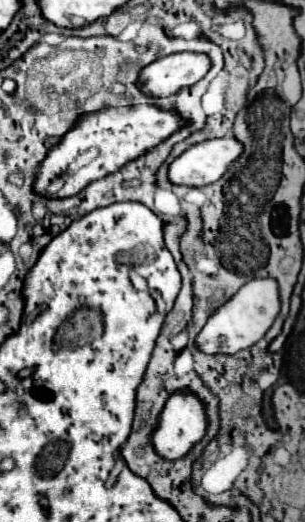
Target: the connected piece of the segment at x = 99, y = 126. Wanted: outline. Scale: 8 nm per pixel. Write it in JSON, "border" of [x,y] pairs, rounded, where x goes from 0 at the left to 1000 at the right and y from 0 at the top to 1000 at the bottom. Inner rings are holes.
{"border":[[[452,199],[452,203],[407,203],[407,207],[348,207],[295,218],[269,218],[236,249],[210,257],[210,264],[157,287],[144,310],[131,310],[118,326],[118,349],[105,352],[105,364],[144,379],[223,379],[249,375],[269,360],[282,360],[295,349],[341,341],[354,333],[374,333],[426,307],[466,299],[531,268],[544,268],[564,253],[577,253],[590,241],[603,241],[603,230],[577,215],[525,211],[498,199]],[[289,287],[321,287],[315,303],[295,307],[295,314],[269,318],[256,330],[230,333],[230,314],[249,307],[256,295],[275,295]],[[203,341],[210,349],[190,356],[190,364],[164,364],[170,349]]]}

